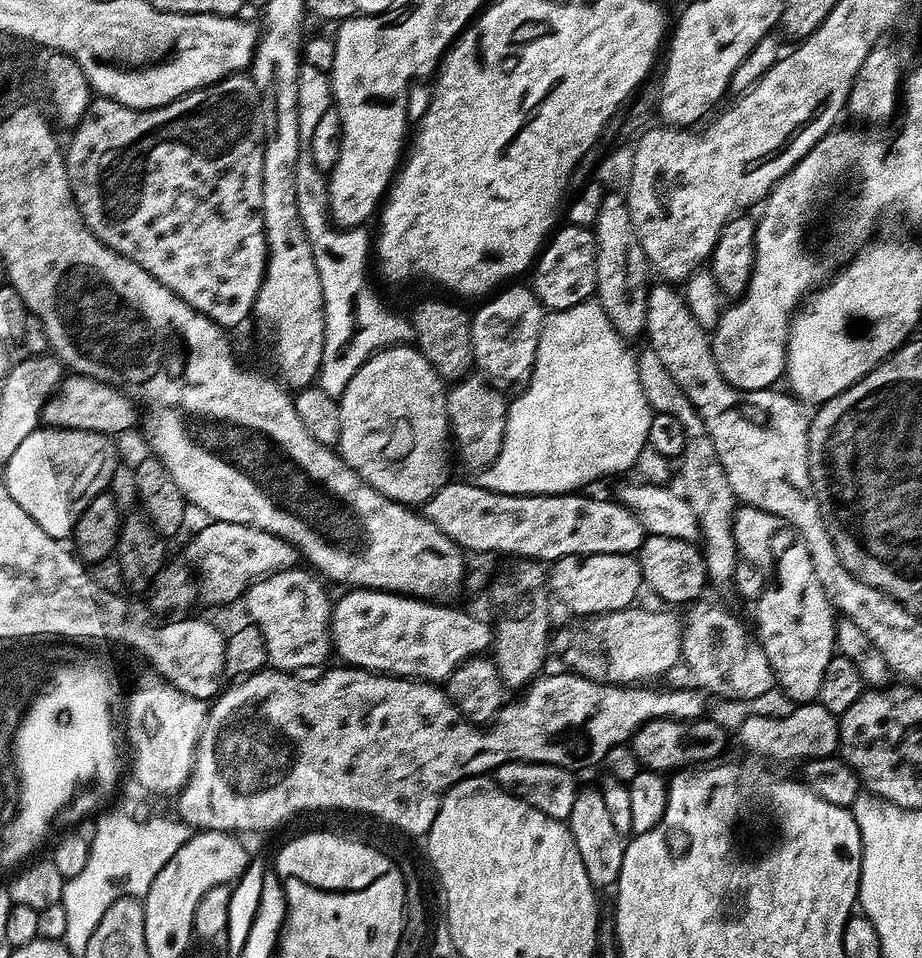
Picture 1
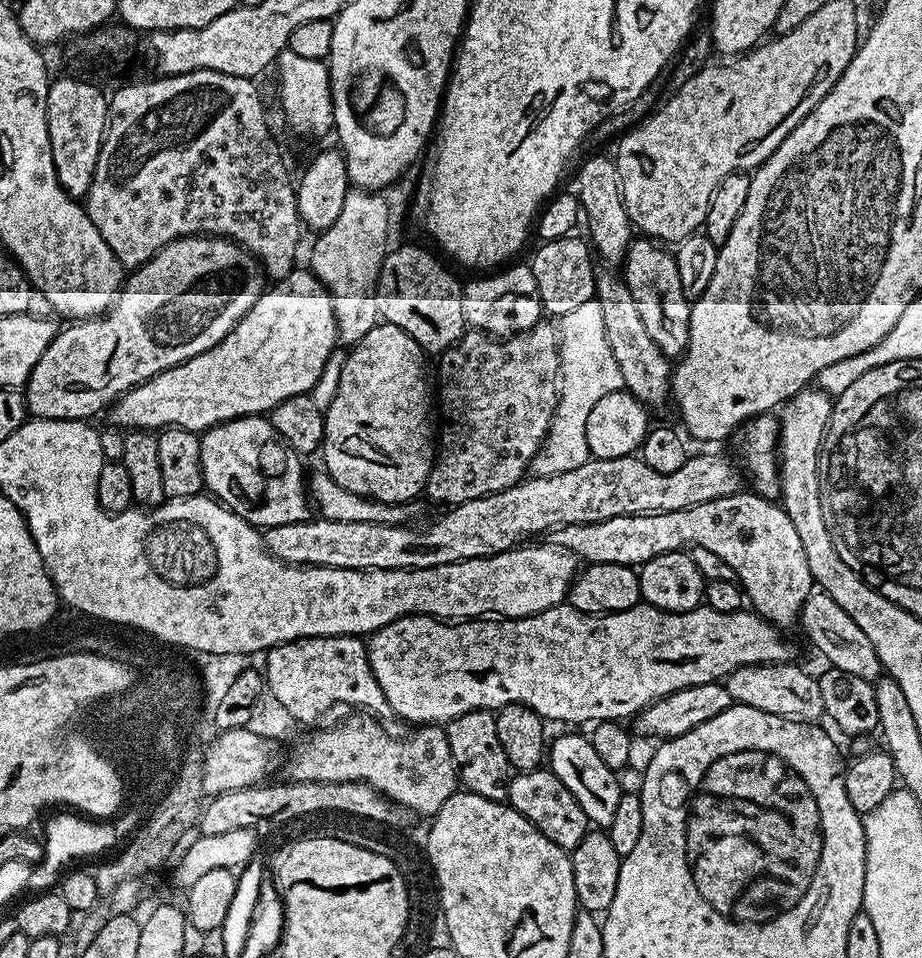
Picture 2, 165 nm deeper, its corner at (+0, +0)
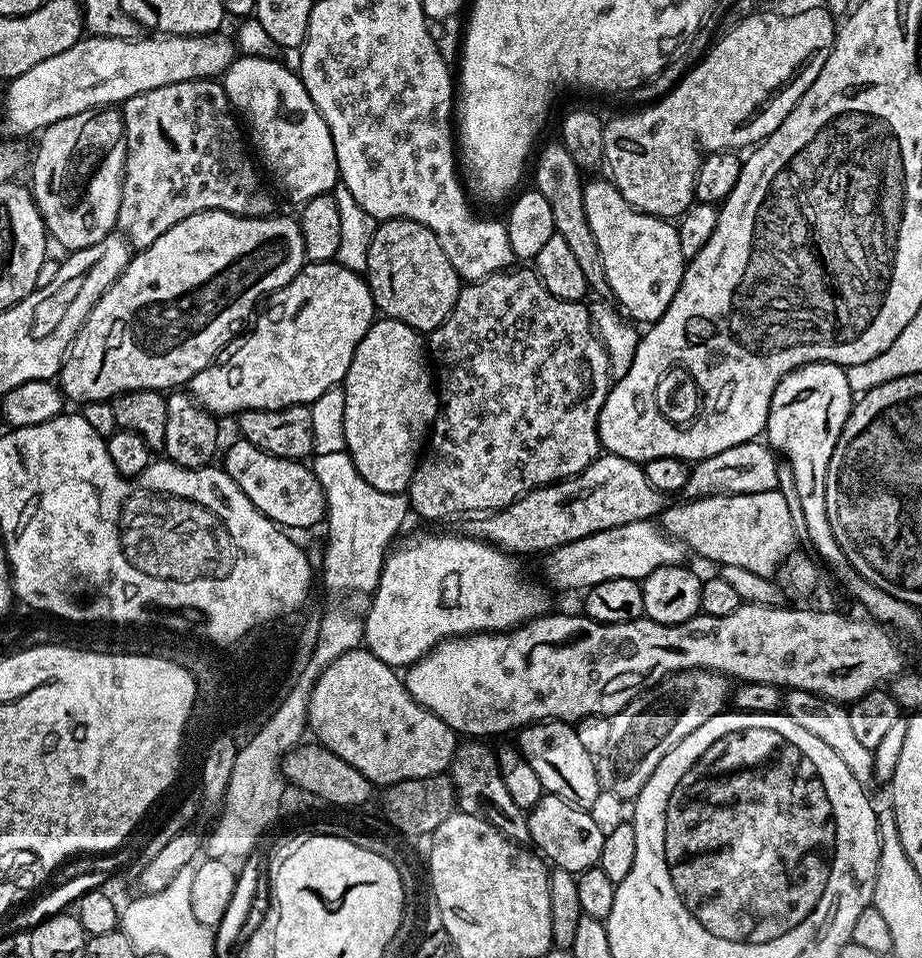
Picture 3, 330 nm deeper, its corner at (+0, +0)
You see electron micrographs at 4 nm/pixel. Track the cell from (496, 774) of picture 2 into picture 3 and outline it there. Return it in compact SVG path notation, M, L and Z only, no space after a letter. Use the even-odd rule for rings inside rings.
M468 738L457 743L450 775L459 811L471 816L482 816L486 822L490 822L490 826L498 829L507 840L514 841L518 846L527 845L530 841L530 826L525 809L514 806L514 798L510 798L510 794L502 782L496 753L491 747L488 749L484 744L487 743L476 738Z

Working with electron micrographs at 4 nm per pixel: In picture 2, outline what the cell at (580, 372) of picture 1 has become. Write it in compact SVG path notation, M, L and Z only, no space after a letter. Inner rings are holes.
M595 298L582 302L570 314L559 317L560 333L560 378L558 381L558 399L556 413L552 415L552 424L548 436L542 445L542 454L532 461L531 471L538 476L553 476L566 470L574 470L590 459L586 440L586 418L590 410L598 406L602 398L611 392L624 388L622 370L614 362L610 342L606 342L606 326L602 319L602 306Z

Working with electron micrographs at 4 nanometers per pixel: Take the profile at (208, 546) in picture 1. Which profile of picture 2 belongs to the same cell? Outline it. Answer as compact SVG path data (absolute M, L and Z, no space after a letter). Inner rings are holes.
M633 454L630 456L623 456L622 458L606 458L605 460L598 460L590 458L582 466L578 466L574 470L566 470L562 474L554 474L553 476L538 476L533 475L531 478L525 478L519 484L510 486L501 492L495 492L489 496L482 498L474 498L465 504L458 504L447 509L445 516L437 518L433 524L428 524L425 528L416 528L417 526L409 526L407 524L375 524L374 522L338 522L337 520L325 520L323 518L309 518L302 522L286 522L286 526L274 526L267 529L263 533L264 545L267 546L268 552L276 560L281 560L283 564L298 564L306 568L345 568L346 570L398 570L399 568L433 568L434 566L446 566L453 564L459 560L473 560L474 558L482 558L483 556L493 556L499 552L505 552L511 548L523 545L526 538L536 538L539 532L544 534L551 533L554 528L561 528L562 526L574 526L575 524L597 524L598 522L606 522L606 518L618 518L619 516L633 516L634 514L648 514L650 512L677 512L678 510L686 510L690 506L698 506L702 502L710 502L714 498L722 498L723 496L733 496L735 492L741 491L742 484L740 484L740 476L742 480L742 472L739 467L735 468L730 461L724 456L696 456L696 454L689 455L688 461L678 469L673 470L670 474L658 474L658 470L650 470L650 466L646 466L646 462L641 460L639 455Z

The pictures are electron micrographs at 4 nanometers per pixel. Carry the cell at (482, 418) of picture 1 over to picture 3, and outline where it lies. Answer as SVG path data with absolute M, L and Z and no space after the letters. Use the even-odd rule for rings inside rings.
M513 266L481 280L465 283L454 302L454 310L450 310L446 322L427 333L426 348L434 365L435 379L438 381L440 412L436 415L436 422L430 429L430 443L421 455L412 475L412 481L408 484L406 495L411 511L415 515L417 512L424 520L448 520L451 516L462 515L463 512L472 512L468 514L494 512L497 508L510 506L536 488L545 488L547 484L557 484L560 480L576 476L601 455L598 418L610 387L608 352L596 335L596 329L592 327L589 305L578 300L554 298L554 294L550 294L550 290L546 290L546 286L540 284L531 267Z

